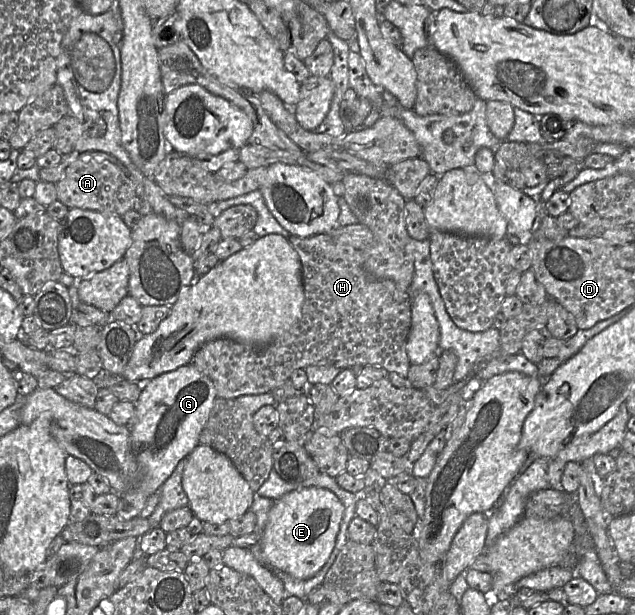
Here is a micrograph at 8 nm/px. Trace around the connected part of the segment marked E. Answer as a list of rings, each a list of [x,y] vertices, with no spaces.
[[[309,487],[275,500],[268,516],[264,536],[264,556],[277,569],[294,578],[314,577],[328,561],[340,531],[344,505],[330,490]]]

